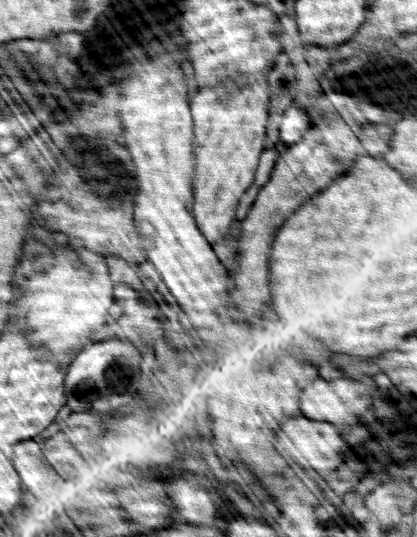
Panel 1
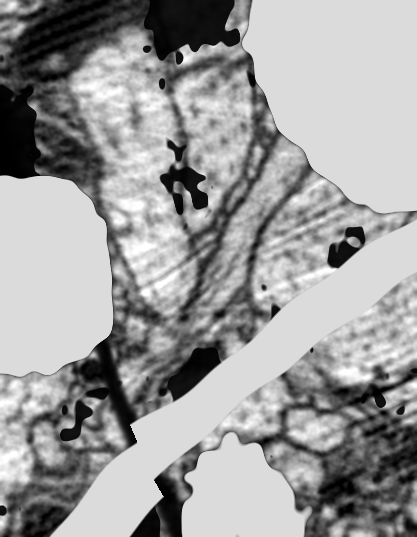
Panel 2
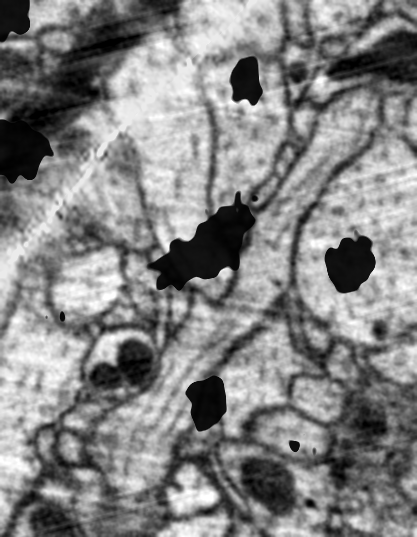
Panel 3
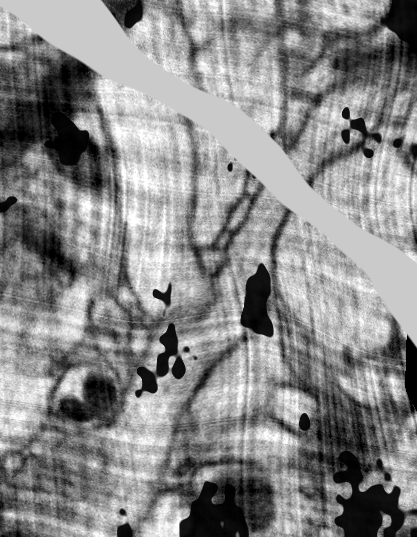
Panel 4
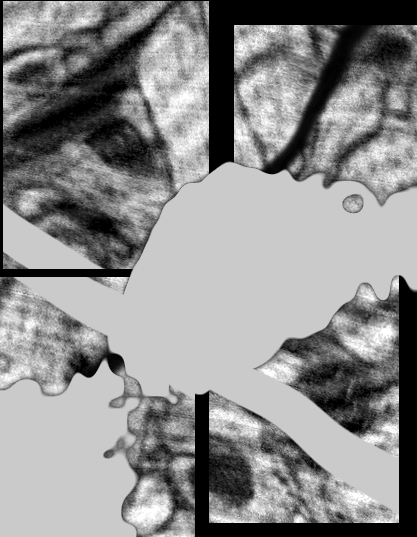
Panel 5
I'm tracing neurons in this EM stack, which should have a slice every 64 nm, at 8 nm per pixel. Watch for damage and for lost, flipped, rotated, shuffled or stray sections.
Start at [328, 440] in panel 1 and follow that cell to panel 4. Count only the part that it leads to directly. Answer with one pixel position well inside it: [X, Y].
[257, 438]

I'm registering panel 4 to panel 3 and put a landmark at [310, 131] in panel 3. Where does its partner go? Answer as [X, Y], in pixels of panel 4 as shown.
[302, 123]

